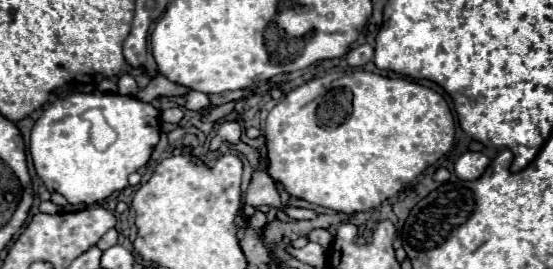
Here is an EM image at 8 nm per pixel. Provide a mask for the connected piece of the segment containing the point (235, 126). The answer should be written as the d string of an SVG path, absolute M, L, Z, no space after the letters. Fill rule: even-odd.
M223 121L221 127L219 127L217 137L225 137L227 143L237 145L241 141L241 127L239 127L239 123L235 123L235 121Z

